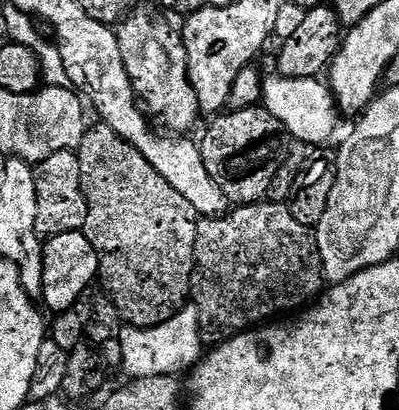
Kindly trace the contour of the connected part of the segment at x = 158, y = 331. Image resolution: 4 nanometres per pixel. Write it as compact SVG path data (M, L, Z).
M188 304L166 323L145 329L125 328L121 332L121 366L130 379L158 378L159 376L181 376L192 371L201 361L201 338L203 331L197 309Z

